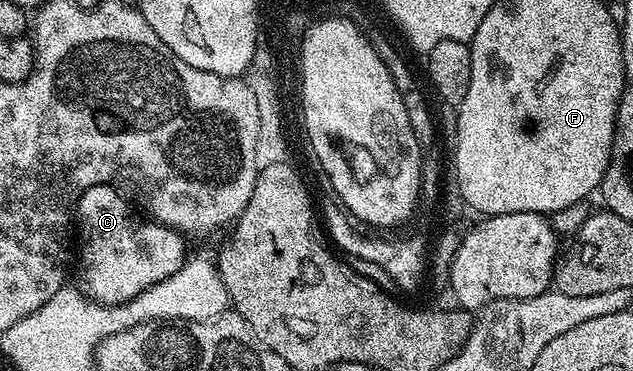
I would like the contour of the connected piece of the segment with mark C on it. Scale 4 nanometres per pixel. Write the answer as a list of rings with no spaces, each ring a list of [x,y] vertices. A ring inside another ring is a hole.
[[[94,185],[86,189],[76,203],[74,219],[78,227],[80,223],[78,287],[96,303],[128,303],[138,297],[138,293],[178,273],[186,261],[185,236],[172,227],[141,217],[133,204],[114,187]]]

